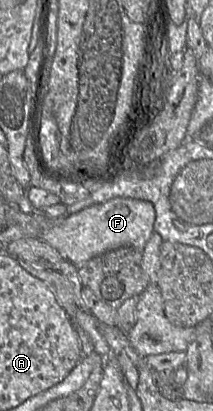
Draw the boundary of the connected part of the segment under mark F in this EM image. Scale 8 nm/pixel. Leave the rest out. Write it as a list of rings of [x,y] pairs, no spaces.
[[[116,197],[85,208],[64,219],[51,219],[42,240],[57,249],[61,256],[80,267],[105,252],[131,246],[143,250],[154,232],[156,212],[153,203],[145,200]]]

